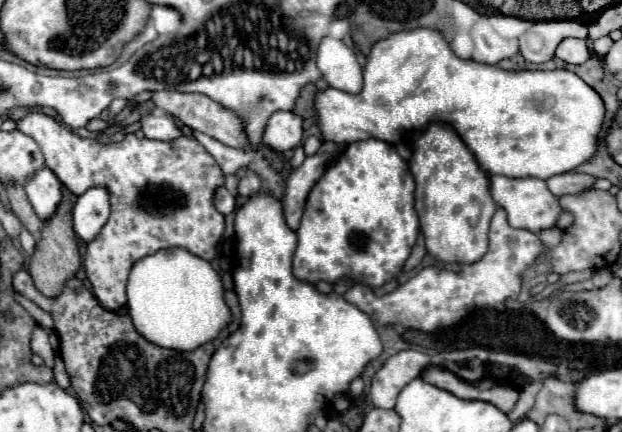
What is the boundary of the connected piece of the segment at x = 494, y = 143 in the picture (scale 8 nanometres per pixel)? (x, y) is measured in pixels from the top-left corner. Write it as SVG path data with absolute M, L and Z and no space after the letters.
M413 28L413 30L405 30L405 32L393 32L387 38L377 40L371 46L367 62L363 66L363 90L359 94L347 94L347 92L335 90L335 88L325 88L325 90L319 90L315 94L313 106L315 106L315 114L317 114L317 126L319 126L321 136L323 136L325 142L351 144L351 142L357 142L357 140L375 138L375 140L383 140L387 144L399 144L399 142L403 142L407 132L411 132L411 130L419 132L419 130L425 130L433 122L441 122L441 124L449 124L449 126L455 128L455 132L465 142L465 146L473 154L473 158L479 164L479 168L485 170L487 174L501 174L501 176L507 176L507 178L541 178L541 180L547 180L547 178L551 178L555 174L565 174L565 172L577 168L579 164L587 162L595 154L595 150L597 150L597 134L601 130L603 112L605 112L601 96L593 88L589 88L575 72L569 72L569 70L541 70L541 72L523 70L523 72L511 72L511 70L501 70L497 66L481 64L481 62L475 62L475 60L463 60L451 50L451 46L445 40L445 36L439 30L433 30L433 28Z

